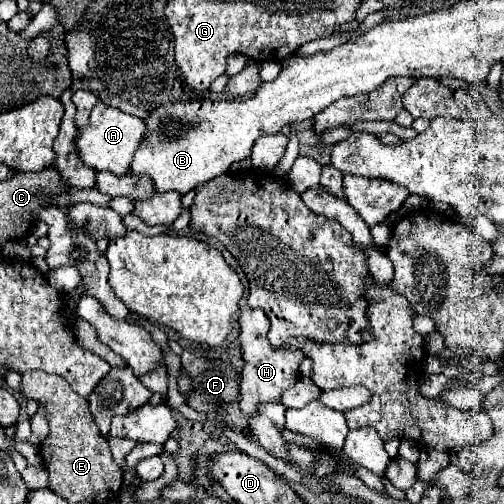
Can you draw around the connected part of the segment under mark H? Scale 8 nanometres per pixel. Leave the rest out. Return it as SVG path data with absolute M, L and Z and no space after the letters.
M245 310L239 316L239 342L243 348L243 358L245 366L241 370L241 400L239 408L243 416L249 420L249 416L257 414L257 408L265 402L279 402L283 392L287 392L299 378L299 364L303 362L303 352L301 350L277 350L269 344L267 332L269 332L269 318L261 310Z

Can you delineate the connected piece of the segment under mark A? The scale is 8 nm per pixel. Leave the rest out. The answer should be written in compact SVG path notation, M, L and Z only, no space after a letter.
M97 102L91 110L89 126L79 130L75 144L77 144L81 160L87 166L95 168L97 172L107 170L107 172L123 176L123 174L129 174L129 164L133 162L135 150L141 146L143 136L145 136L145 120L131 116L119 108L109 106L109 104Z

